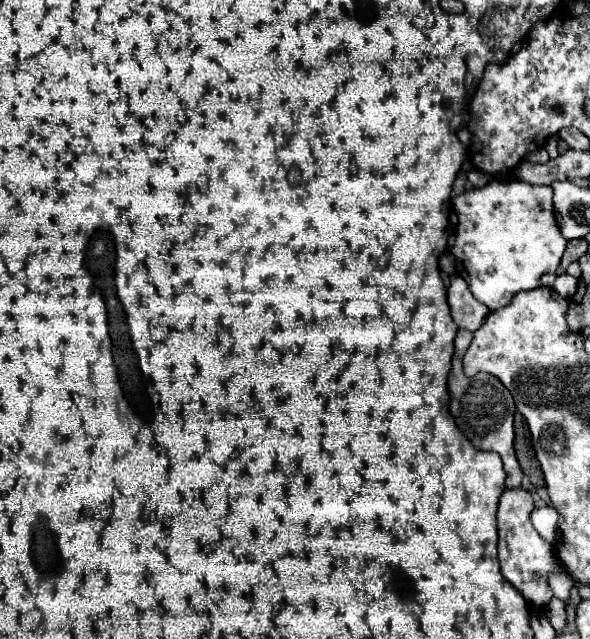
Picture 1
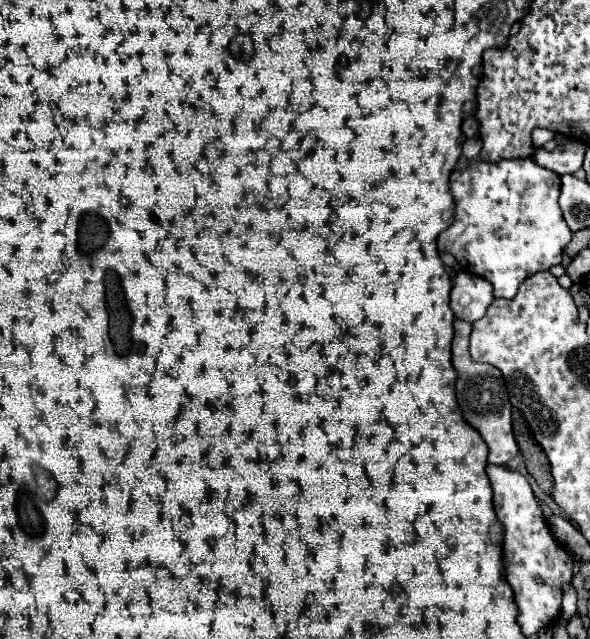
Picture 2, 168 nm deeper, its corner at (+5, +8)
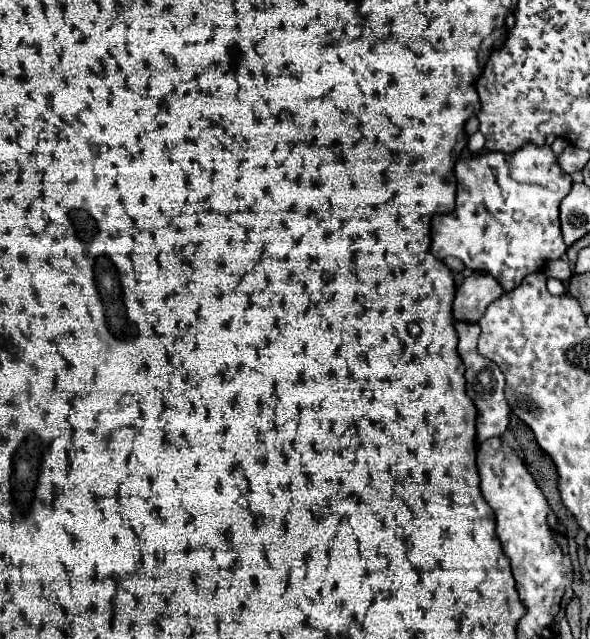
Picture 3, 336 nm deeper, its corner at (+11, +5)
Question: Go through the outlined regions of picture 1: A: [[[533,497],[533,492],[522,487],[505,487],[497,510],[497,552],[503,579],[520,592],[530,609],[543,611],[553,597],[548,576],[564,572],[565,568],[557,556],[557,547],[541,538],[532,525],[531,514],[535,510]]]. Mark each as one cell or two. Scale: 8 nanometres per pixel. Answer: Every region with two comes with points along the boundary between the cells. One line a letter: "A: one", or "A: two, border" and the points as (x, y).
A: one

